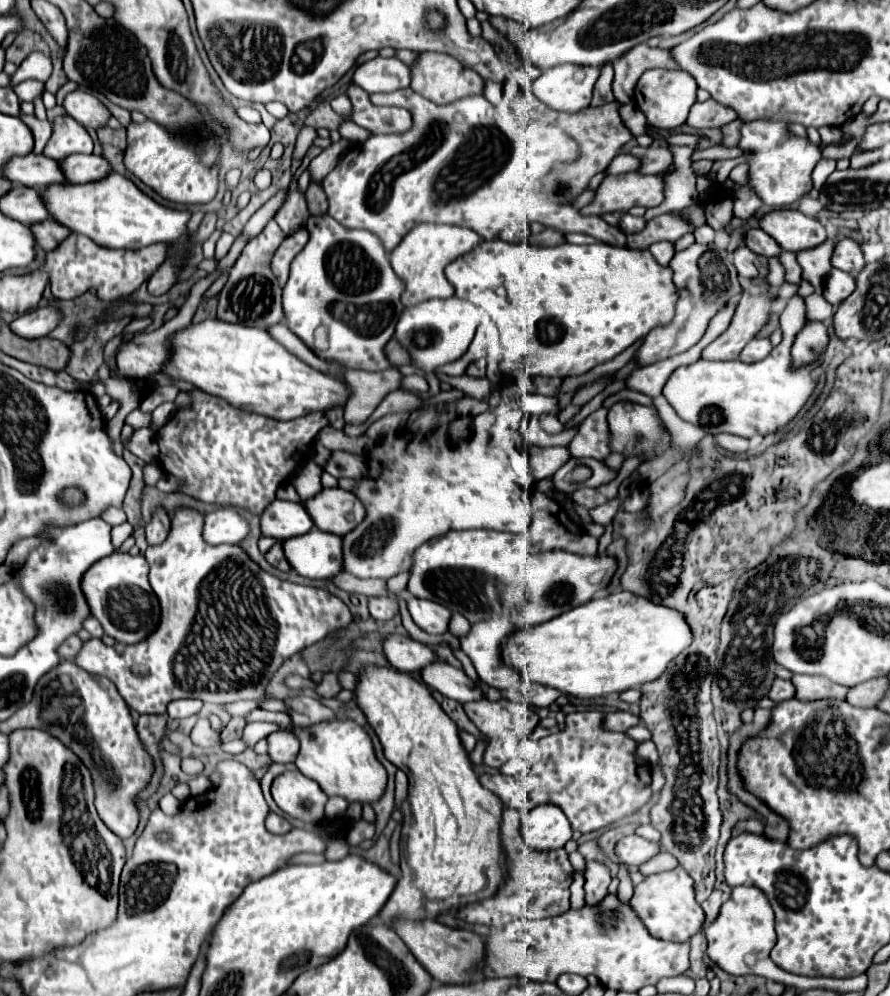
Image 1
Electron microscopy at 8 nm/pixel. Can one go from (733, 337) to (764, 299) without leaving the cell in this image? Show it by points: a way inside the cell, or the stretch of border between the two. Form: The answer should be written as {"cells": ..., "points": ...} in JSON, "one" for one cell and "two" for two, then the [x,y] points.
{"cells":"one","points":[[750,322]]}

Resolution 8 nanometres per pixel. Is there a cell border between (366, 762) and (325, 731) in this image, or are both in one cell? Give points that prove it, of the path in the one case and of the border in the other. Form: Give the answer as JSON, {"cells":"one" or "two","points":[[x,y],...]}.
{"cells":"one","points":[[347,744]]}

